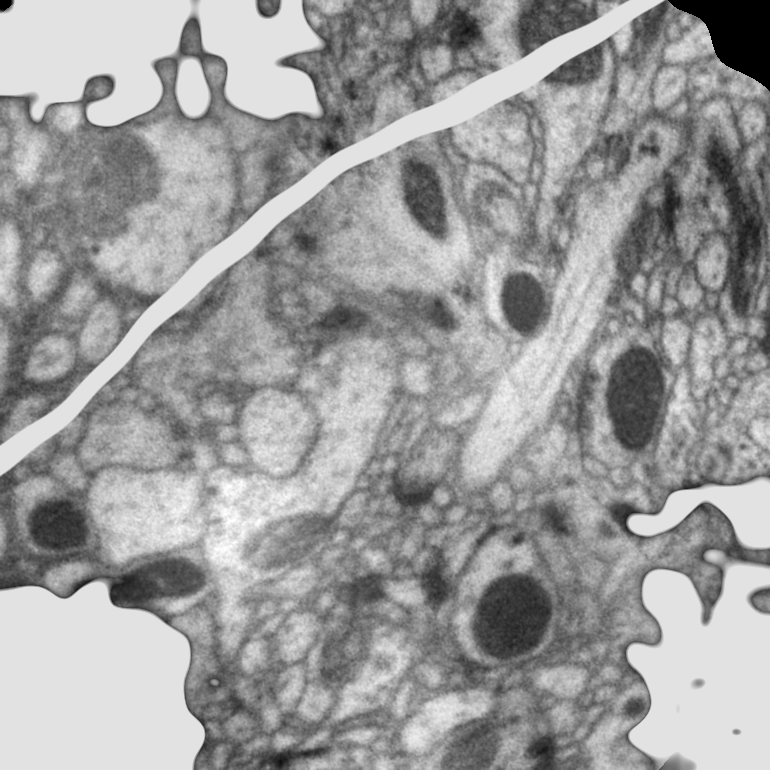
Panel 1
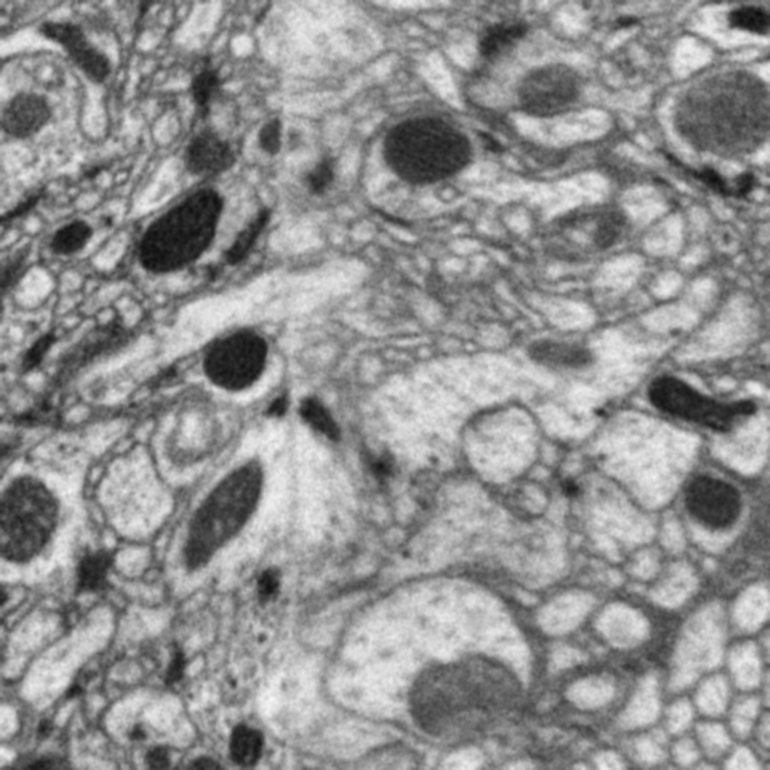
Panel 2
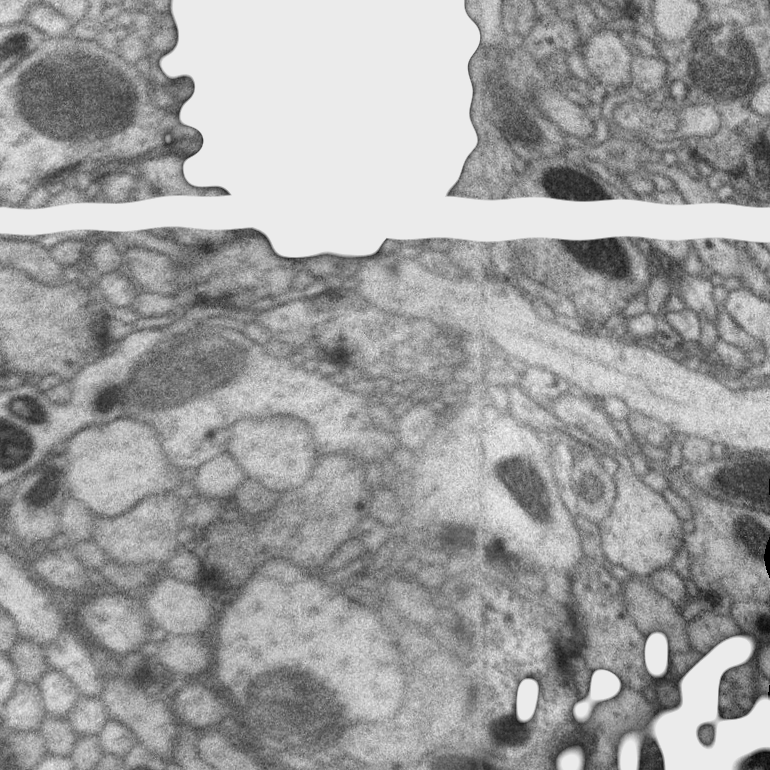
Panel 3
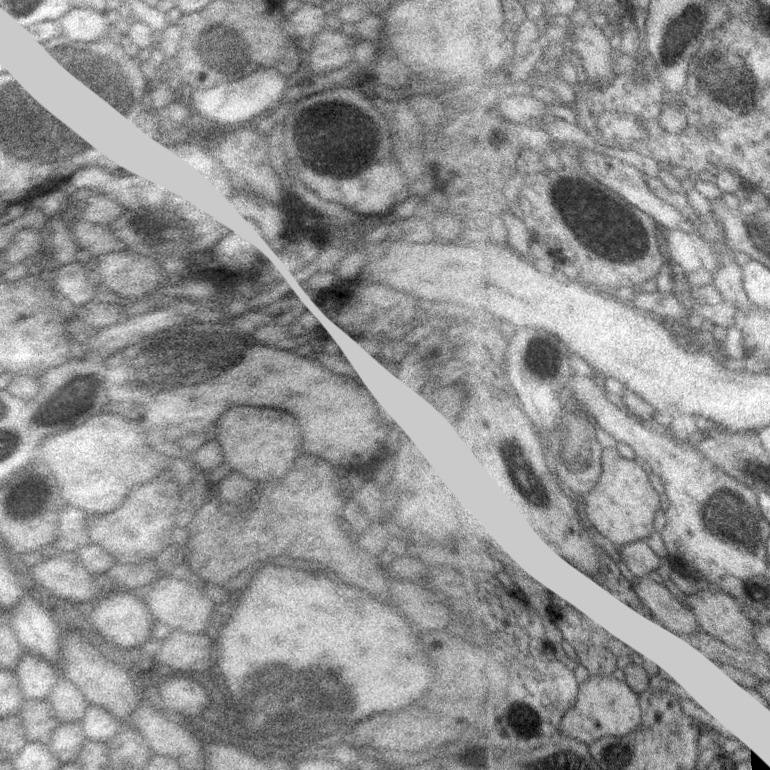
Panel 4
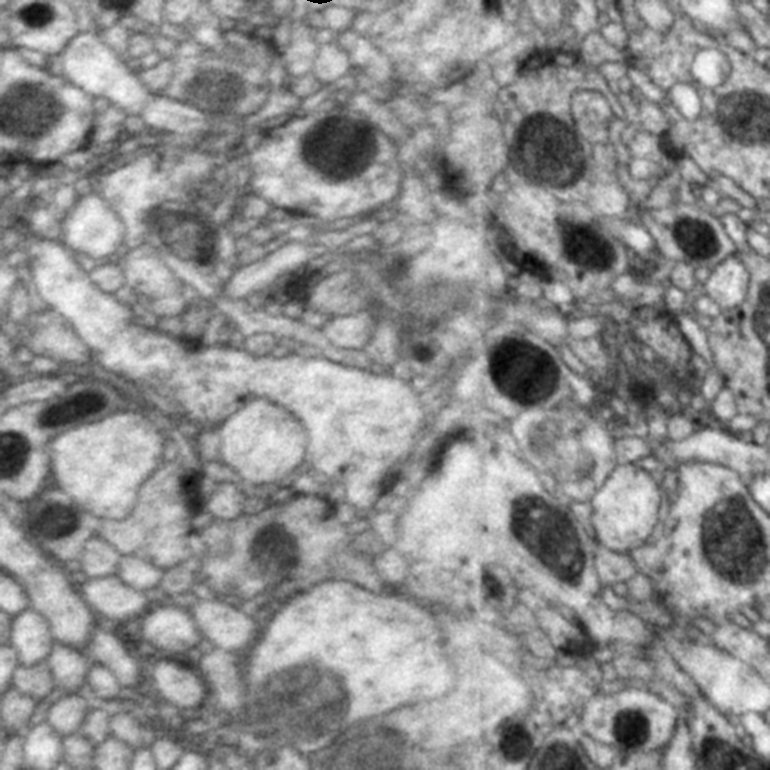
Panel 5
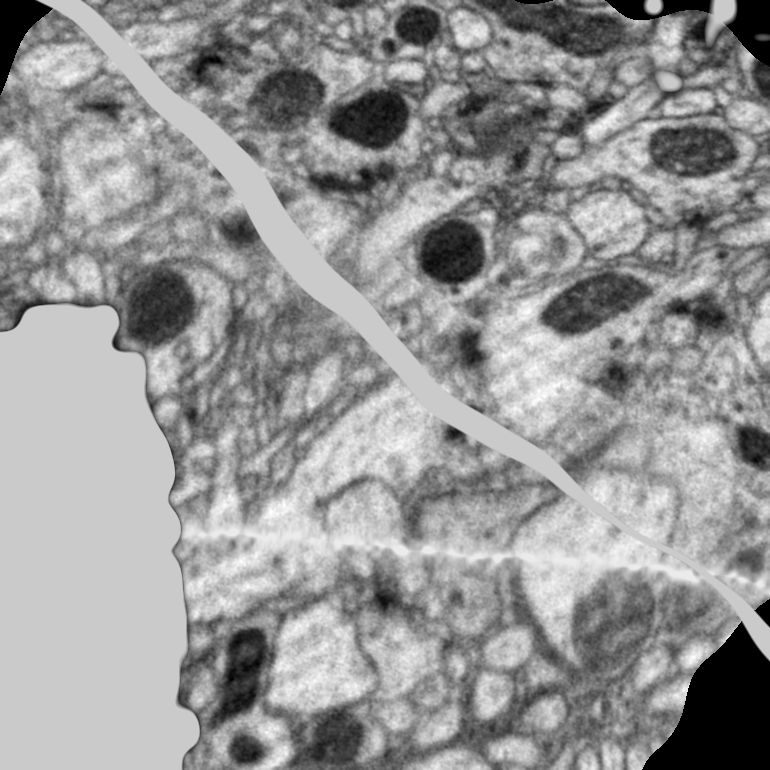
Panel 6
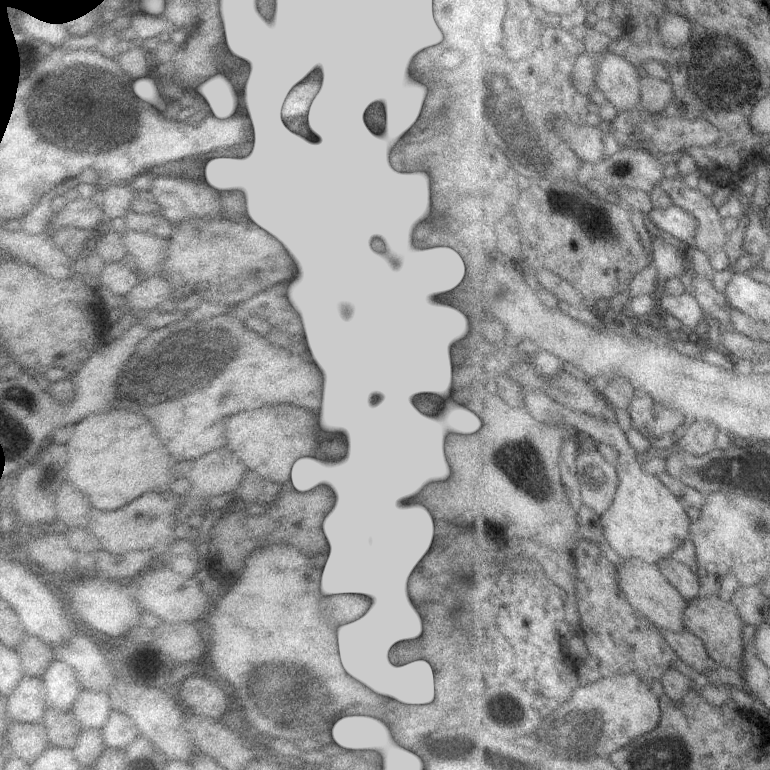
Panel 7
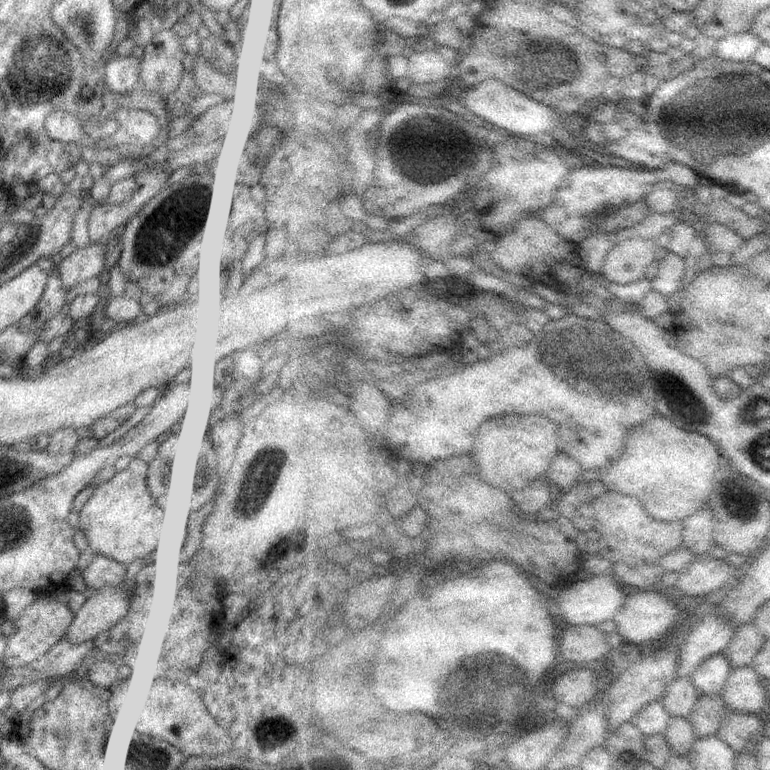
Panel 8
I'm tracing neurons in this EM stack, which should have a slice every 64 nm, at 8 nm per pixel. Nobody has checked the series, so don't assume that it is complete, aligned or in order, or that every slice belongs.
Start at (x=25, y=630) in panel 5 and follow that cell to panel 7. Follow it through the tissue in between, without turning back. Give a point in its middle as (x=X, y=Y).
(x=61, y=684)

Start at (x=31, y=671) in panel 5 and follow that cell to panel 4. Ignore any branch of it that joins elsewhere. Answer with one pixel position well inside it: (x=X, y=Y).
(x=39, y=719)

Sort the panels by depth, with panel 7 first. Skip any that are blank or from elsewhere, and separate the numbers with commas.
7, 3, 8, 4, 1, 2, 6, 5

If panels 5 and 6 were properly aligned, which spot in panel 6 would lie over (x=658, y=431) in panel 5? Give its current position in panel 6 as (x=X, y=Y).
(x=557, y=167)

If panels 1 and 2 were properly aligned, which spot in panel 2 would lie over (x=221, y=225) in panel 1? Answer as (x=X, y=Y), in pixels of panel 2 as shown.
(x=401, y=595)

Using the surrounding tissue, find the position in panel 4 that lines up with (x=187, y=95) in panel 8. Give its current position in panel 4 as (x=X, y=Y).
(x=577, y=93)

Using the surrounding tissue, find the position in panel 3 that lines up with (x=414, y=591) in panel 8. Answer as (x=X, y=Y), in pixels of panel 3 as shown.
(x=370, y=601)

